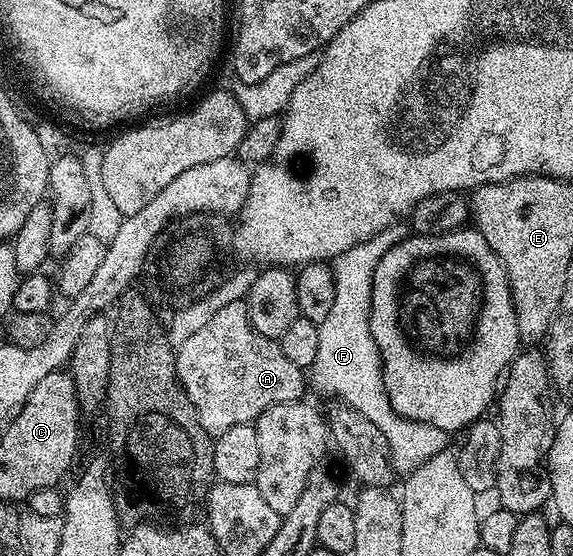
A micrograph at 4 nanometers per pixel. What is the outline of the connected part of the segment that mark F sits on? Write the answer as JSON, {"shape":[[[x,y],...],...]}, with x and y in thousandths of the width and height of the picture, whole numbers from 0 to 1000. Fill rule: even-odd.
{"shape":[[[696,403],[693,406],[679,406],[670,410],[670,417],[663,417],[656,424],[649,424],[649,432],[635,432],[635,439],[621,439],[621,446],[607,446],[607,453],[593,453],[593,460],[586,460],[579,468],[579,484],[583,502],[586,504],[586,540],[579,545],[579,556],[572,559],[572,570],[564,579],[555,581],[555,595],[558,597],[558,621],[551,633],[551,647],[545,660],[545,694],[550,703],[558,698],[558,676],[562,676],[562,694],[576,694],[576,698],[590,698],[590,705],[607,705],[618,701],[621,705],[653,705],[653,752],[656,763],[663,763],[663,777],[670,777],[670,784],[681,800],[681,820],[688,827],[689,847],[696,854],[707,856],[717,853],[726,842],[733,842],[733,835],[740,835],[747,827],[754,827],[754,820],[761,820],[770,809],[780,808],[787,800],[787,775],[770,773],[768,770],[754,770],[738,759],[721,759],[716,752],[700,752],[684,734],[684,727],[677,719],[677,705],[670,698],[670,683],[667,682],[667,649],[660,638],[656,626],[656,612],[649,612],[649,597],[646,595],[646,549],[649,547],[649,500],[656,475],[663,475],[663,460],[670,460],[670,453],[677,453],[677,446],[684,446],[691,437],[700,435],[703,428],[717,426],[719,415],[714,405]],[[656,737],[667,737],[670,752],[660,752]]]}

